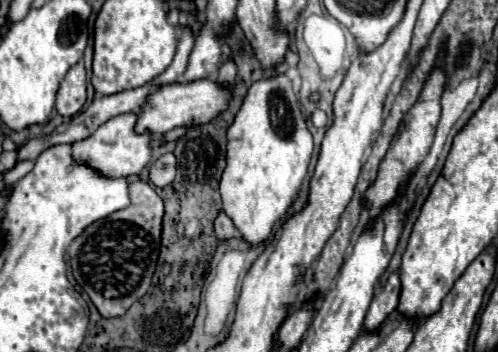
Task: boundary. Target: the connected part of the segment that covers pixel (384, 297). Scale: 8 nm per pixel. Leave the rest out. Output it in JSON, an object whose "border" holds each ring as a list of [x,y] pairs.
{"border":[[[396,271],[388,277],[384,289],[372,299],[368,315],[364,319],[364,331],[374,331],[386,319],[386,315],[390,315],[398,307],[400,289],[402,289],[402,283],[400,283],[400,275]]]}

